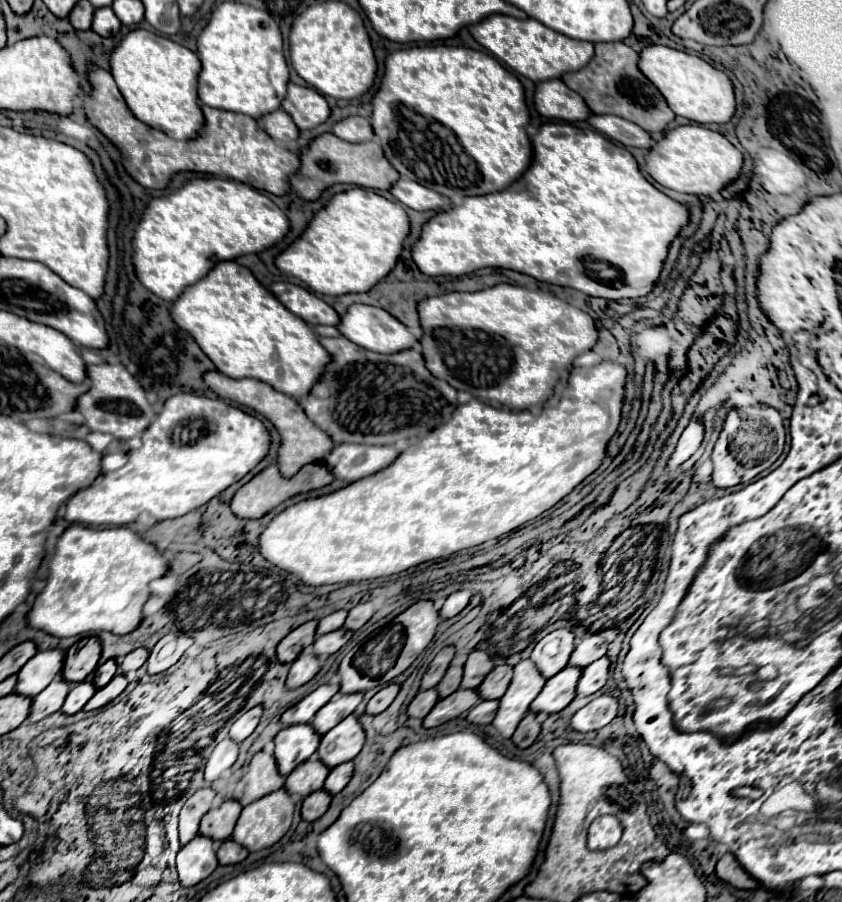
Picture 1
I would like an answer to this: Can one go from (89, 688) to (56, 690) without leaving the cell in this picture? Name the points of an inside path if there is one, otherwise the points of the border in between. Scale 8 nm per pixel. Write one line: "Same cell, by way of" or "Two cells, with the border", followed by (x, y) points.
Two cells, with the border (61, 711), (62, 706), (64, 705), (64, 702), (66, 701), (68, 694), (70, 693), (70, 690), (73, 688), (73, 685)

